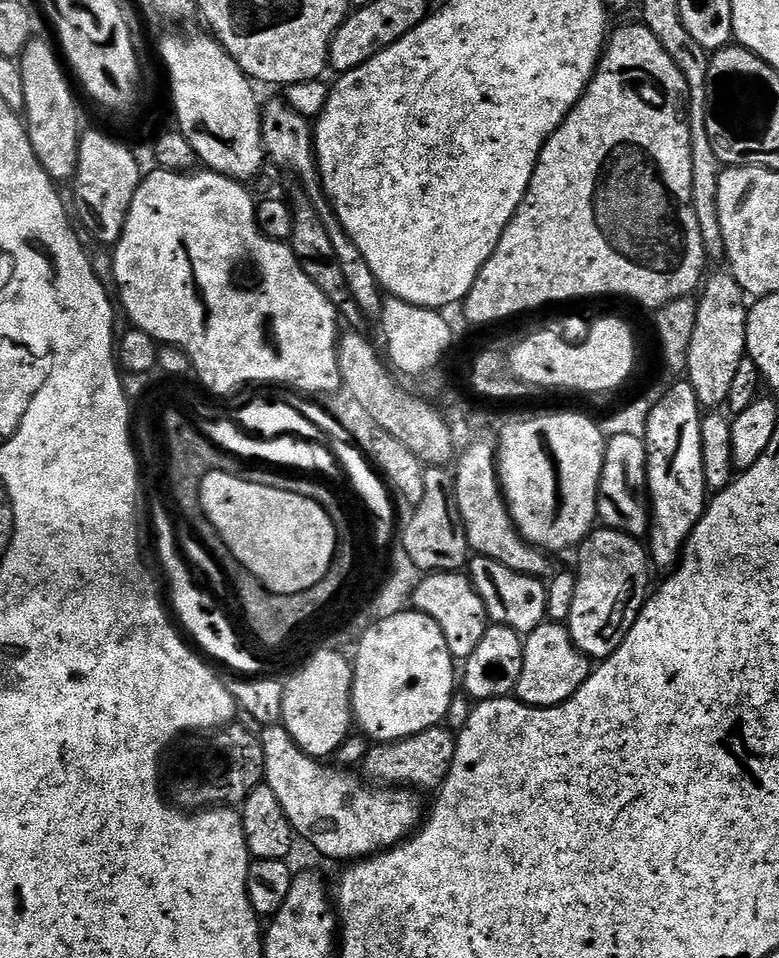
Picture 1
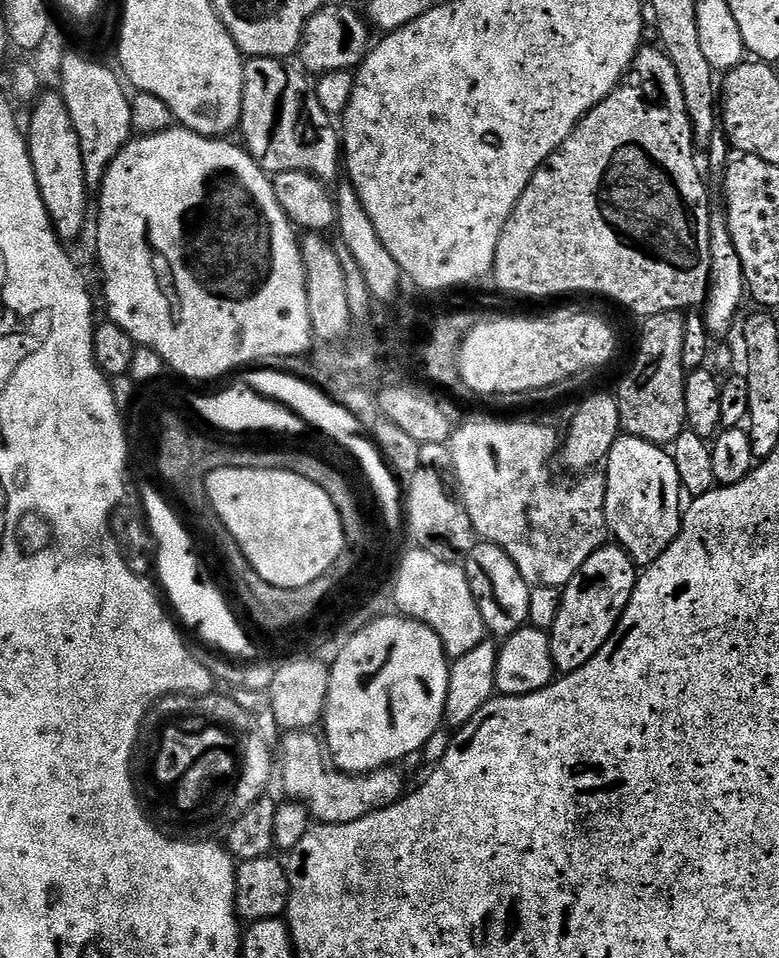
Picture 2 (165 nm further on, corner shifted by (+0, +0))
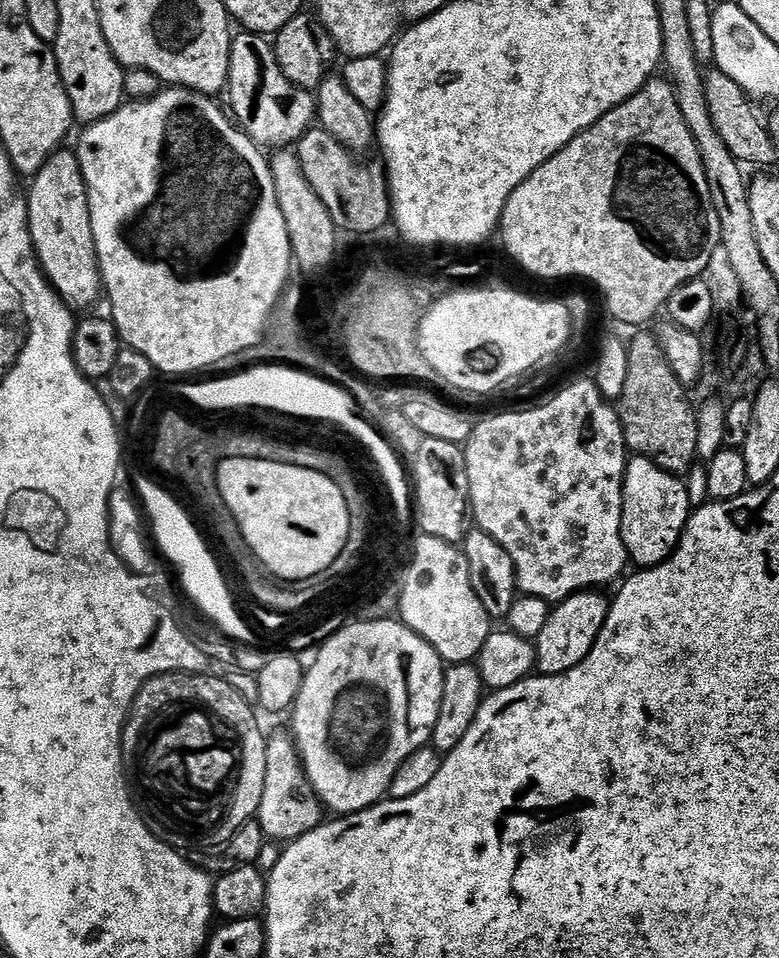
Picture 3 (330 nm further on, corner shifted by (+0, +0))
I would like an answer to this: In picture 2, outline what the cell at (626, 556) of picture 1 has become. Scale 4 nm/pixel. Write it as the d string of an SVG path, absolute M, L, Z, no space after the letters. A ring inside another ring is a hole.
M615 542L605 543L582 562L582 570L578 570L578 574L574 574L572 581L562 589L558 618L550 630L557 673L567 674L586 666L586 662L604 648L634 594L637 579L638 566L628 551Z

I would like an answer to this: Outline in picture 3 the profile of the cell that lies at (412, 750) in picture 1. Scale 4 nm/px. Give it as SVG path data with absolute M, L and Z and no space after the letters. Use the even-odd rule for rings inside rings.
M291 731L271 733L266 746L266 786L262 786L262 802L258 806L255 819L259 820L265 837L272 842L291 842L310 834L320 824L325 823L326 809L321 804L304 766Z

